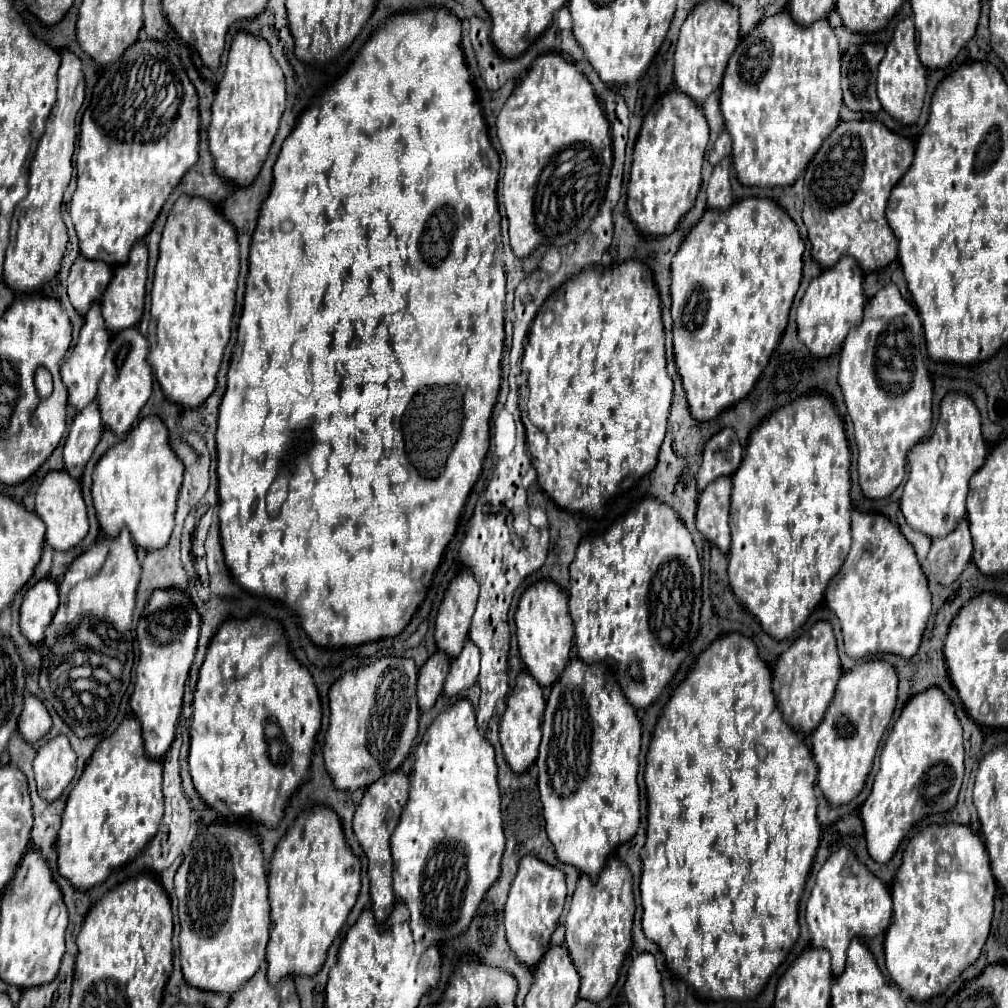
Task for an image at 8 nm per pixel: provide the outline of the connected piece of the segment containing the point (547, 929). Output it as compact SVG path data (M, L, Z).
M525 856L519 864L519 872L509 890L509 898L505 904L505 930L507 944L515 952L517 962L527 968L535 968L537 962L549 950L551 934L559 924L559 916L565 904L565 876L557 872L557 868L541 862L537 856Z

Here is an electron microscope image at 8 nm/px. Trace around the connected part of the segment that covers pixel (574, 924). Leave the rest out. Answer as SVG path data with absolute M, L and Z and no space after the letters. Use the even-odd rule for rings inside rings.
M609 858L597 882L587 880L587 876L579 878L577 890L571 898L569 914L565 918L565 948L569 950L569 956L581 976L581 998L601 1002L609 996L633 942L633 912L635 898L631 872L619 858Z

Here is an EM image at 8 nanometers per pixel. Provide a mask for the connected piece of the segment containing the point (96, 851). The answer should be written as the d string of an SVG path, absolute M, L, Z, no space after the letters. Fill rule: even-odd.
M127 716L121 726L113 732L111 738L103 740L89 764L85 766L83 776L71 790L67 798L67 806L63 812L59 840L57 840L57 854L59 854L59 874L69 878L77 890L89 890L97 884L103 884L113 868L123 866L125 862L133 860L155 836L161 816L163 816L163 794L161 794L161 762L149 760L143 750L143 736L141 726L133 716Z

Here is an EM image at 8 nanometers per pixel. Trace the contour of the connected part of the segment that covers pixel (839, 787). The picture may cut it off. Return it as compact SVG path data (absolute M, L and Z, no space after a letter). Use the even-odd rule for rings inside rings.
M883 660L861 664L841 676L823 722L811 734L811 750L819 768L817 782L829 806L847 804L863 790L883 732L891 722L895 698L897 674Z

